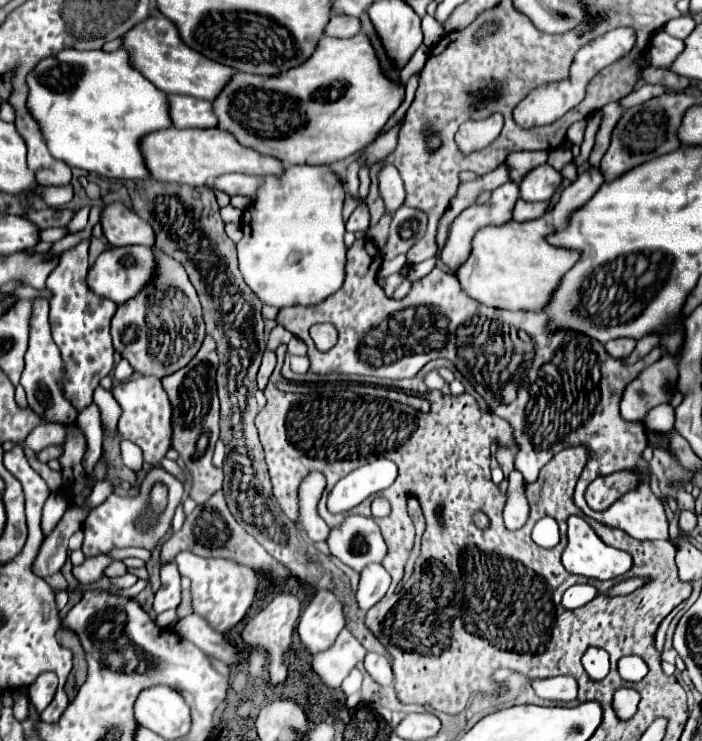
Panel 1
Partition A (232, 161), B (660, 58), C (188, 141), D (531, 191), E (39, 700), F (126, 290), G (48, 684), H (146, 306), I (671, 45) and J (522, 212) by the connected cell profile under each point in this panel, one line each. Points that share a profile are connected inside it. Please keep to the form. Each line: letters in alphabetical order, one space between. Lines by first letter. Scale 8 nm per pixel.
A C
B I
D
E G
F
H
J

